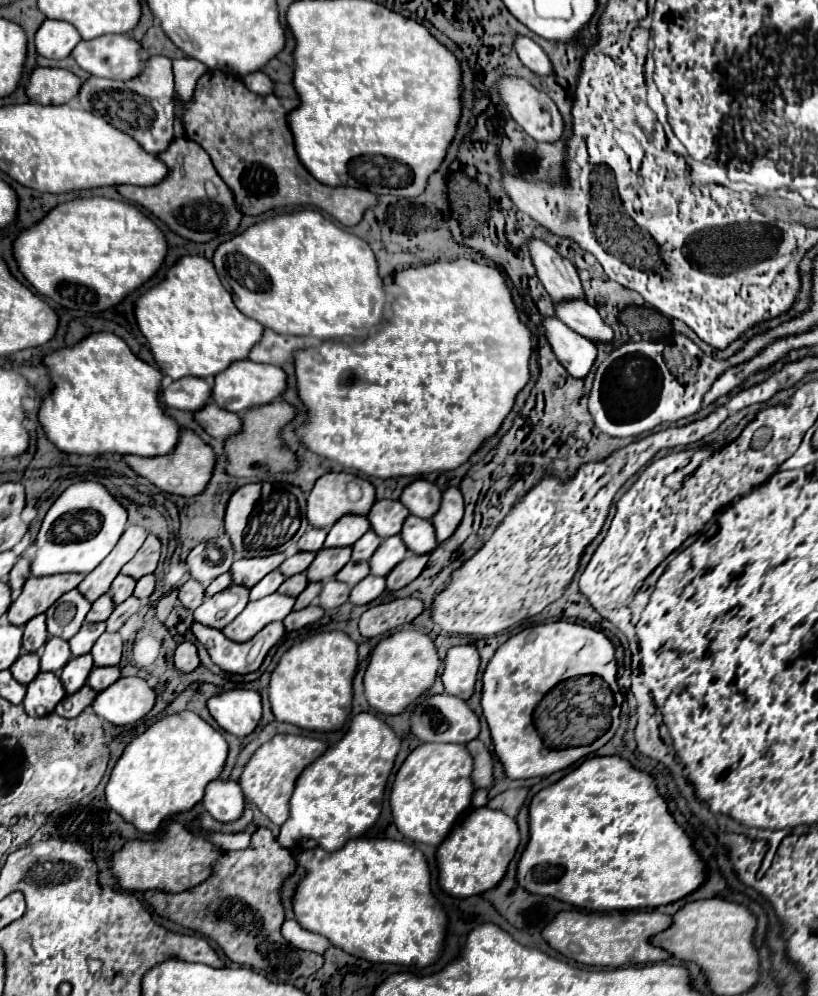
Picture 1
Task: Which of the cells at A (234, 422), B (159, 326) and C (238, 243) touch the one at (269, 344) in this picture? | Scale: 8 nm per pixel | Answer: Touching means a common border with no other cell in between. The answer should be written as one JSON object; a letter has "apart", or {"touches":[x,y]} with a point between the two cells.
{"A":"apart","B":{"touches":[257,343]},"C":{"touches":[282,334]}}

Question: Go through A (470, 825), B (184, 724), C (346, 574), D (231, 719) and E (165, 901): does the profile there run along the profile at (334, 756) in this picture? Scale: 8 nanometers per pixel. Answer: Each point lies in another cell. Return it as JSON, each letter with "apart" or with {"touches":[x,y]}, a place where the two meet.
{"A":"apart","B":"apart","C":"apart","D":"apart","E":{"touches":[283,845]}}

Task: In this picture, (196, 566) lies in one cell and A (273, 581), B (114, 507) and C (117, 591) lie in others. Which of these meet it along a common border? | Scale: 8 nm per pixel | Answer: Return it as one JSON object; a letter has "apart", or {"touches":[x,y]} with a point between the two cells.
{"A":"apart","B":"apart","C":"apart"}

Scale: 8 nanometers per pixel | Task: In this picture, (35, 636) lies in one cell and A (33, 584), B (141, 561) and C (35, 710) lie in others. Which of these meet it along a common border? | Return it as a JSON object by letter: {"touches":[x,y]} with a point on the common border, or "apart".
{"A":{"touches":[32,618]},"B":"apart","C":"apart"}

